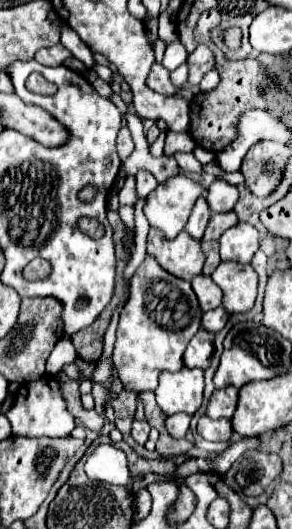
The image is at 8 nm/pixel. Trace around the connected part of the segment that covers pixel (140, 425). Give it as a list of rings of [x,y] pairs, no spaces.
[[[134,420],[132,422],[132,438],[138,442],[138,444],[146,444],[146,440],[148,440],[148,432],[150,432],[150,426],[148,426],[148,422],[138,422],[138,420]]]

